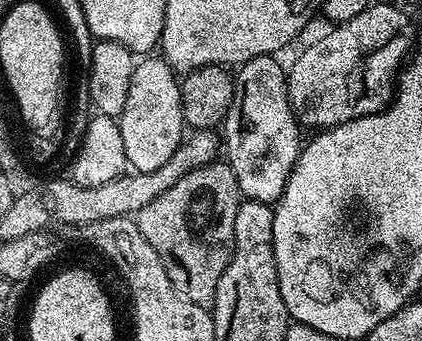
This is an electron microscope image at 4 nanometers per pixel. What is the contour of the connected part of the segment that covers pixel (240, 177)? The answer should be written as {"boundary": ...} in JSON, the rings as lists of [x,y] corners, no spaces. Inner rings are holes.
{"boundary":[[[260,55],[251,61],[240,64],[233,75],[233,96],[227,109],[227,117],[223,124],[223,155],[229,168],[235,173],[235,181],[239,185],[245,199],[254,199],[273,205],[285,192],[287,181],[291,177],[291,169],[295,165],[297,155],[302,149],[303,128],[293,115],[289,104],[289,80],[286,68],[281,68],[280,58],[272,55]]]}

